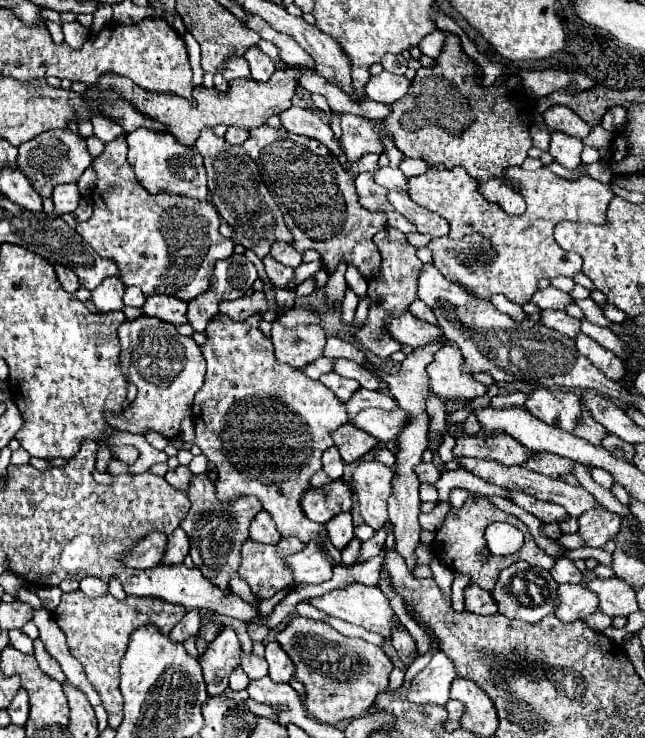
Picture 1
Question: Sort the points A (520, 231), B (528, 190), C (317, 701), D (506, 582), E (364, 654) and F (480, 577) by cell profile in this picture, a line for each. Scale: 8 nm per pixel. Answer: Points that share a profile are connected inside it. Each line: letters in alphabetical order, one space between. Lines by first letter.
A B
C E
D
F

